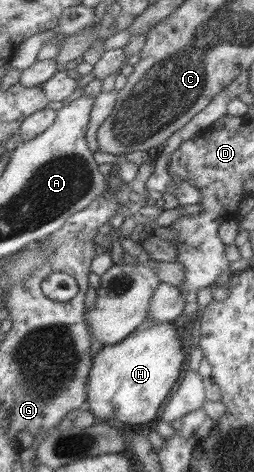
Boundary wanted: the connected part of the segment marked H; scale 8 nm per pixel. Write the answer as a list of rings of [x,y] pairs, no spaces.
[[[144,321],[132,330],[120,343],[104,345],[91,359],[87,384],[87,398],[84,404],[99,421],[120,424],[123,426],[137,426],[152,421],[158,411],[158,407],[172,385],[180,375],[183,357],[187,357],[181,347],[178,333],[172,321],[168,323],[156,323],[156,321]]]

